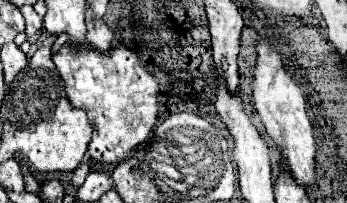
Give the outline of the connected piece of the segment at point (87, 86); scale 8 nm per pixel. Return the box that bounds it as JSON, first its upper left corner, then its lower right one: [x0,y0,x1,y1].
[53,42,159,164]

